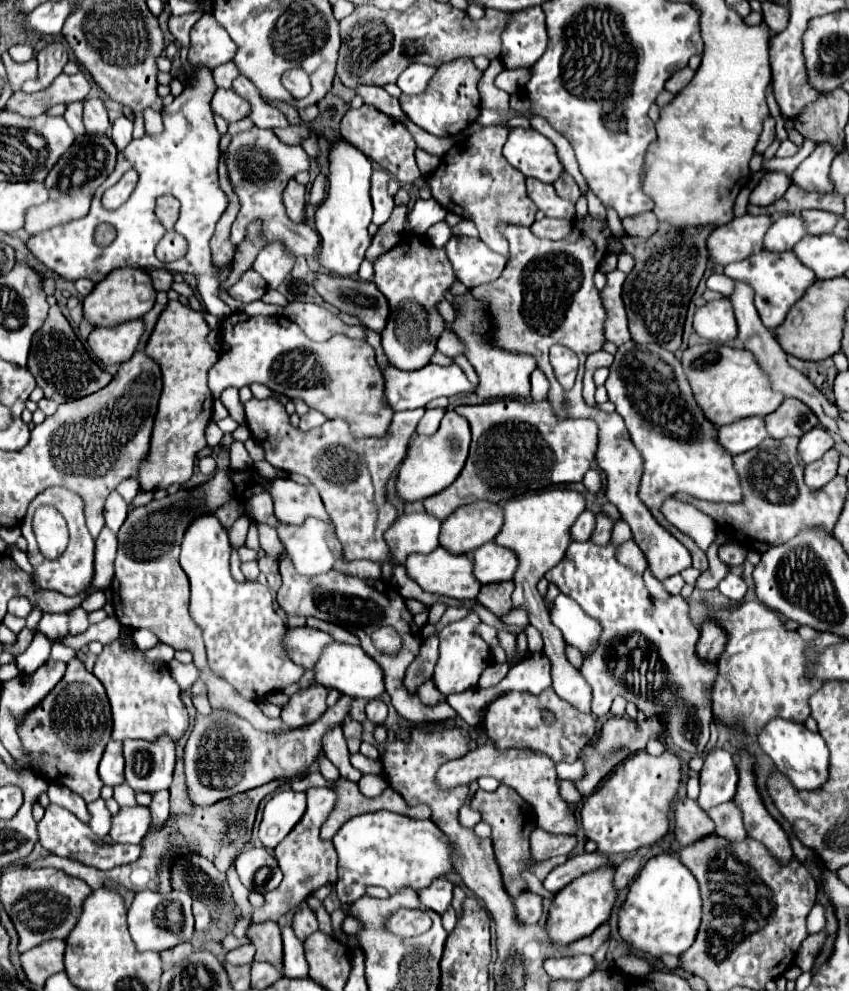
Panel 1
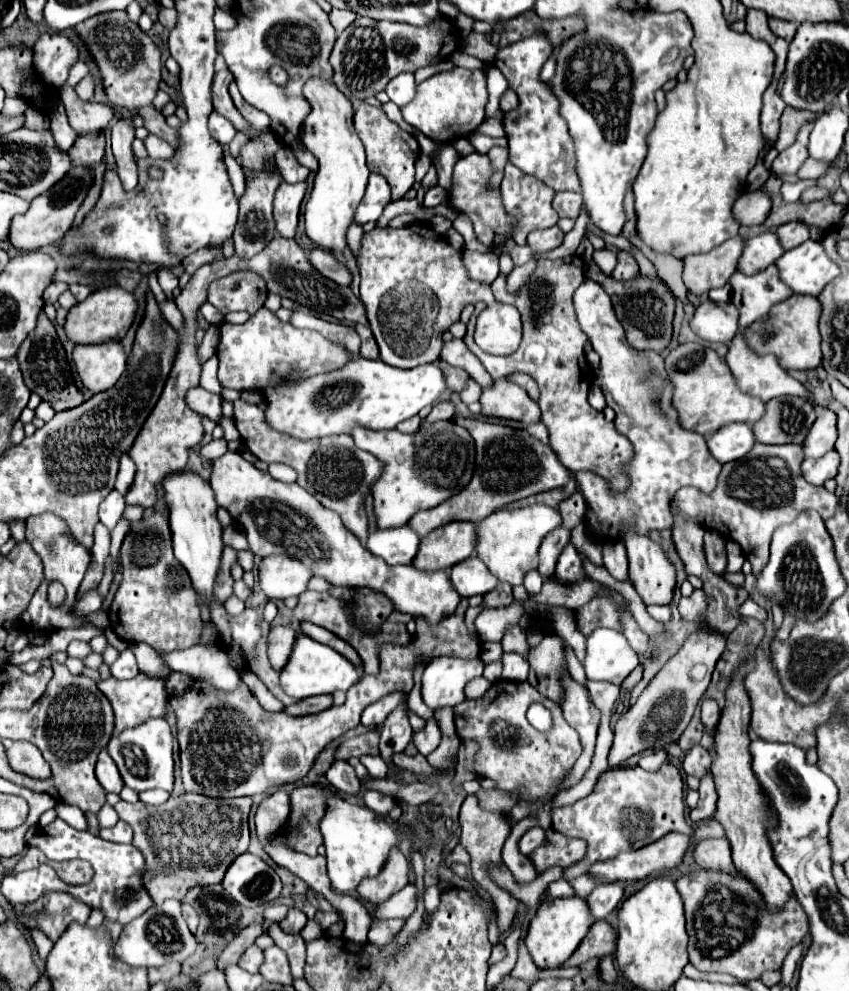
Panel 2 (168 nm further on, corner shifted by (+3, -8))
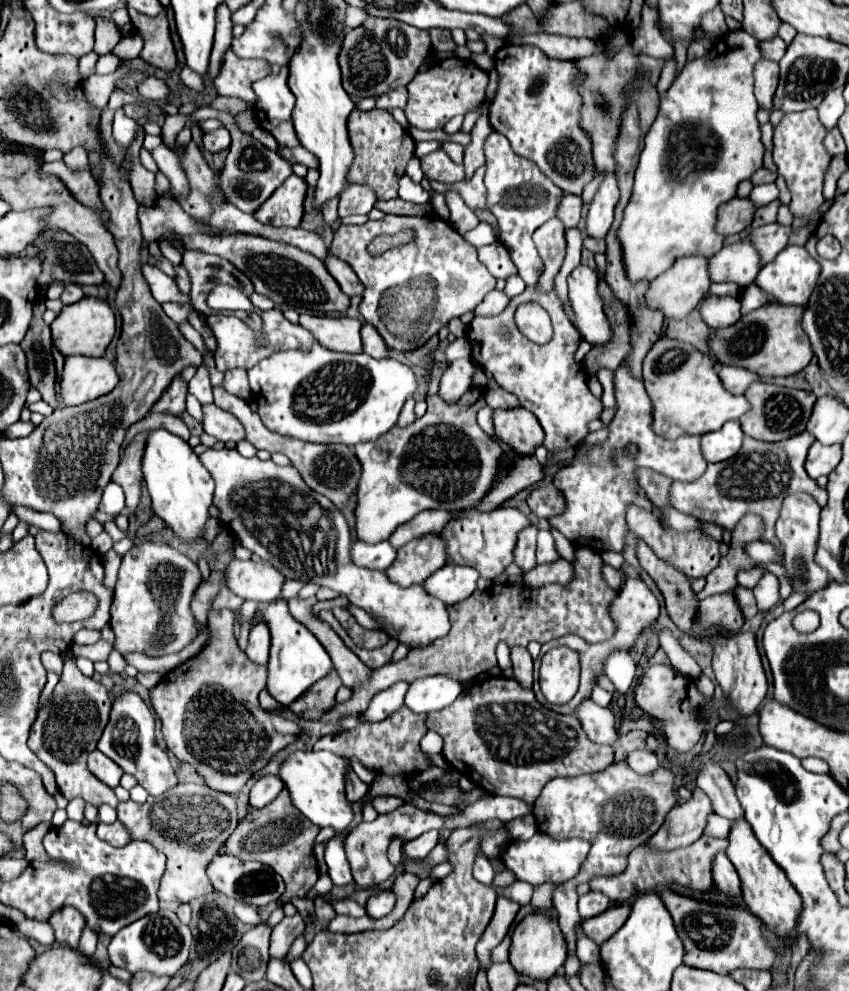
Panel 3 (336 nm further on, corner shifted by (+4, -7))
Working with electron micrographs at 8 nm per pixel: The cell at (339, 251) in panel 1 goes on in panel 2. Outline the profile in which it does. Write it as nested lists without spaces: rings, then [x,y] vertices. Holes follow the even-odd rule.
[[[308,79],[304,85],[304,97],[310,101],[312,111],[300,129],[300,139],[320,163],[314,179],[314,189],[304,211],[306,235],[316,245],[328,249],[334,257],[338,257],[348,247],[346,233],[348,227],[356,223],[354,213],[364,199],[370,171],[364,157],[364,145],[352,127],[354,111],[350,99],[344,97],[332,81],[320,79]]]

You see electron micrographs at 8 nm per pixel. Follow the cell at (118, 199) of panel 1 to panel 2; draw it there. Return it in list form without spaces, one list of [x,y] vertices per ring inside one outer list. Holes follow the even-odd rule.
[[[128,119],[116,121],[112,127],[112,153],[118,163],[120,179],[126,191],[132,191],[138,185],[138,175],[132,175],[134,173],[132,141],[134,141],[134,127],[128,123]]]

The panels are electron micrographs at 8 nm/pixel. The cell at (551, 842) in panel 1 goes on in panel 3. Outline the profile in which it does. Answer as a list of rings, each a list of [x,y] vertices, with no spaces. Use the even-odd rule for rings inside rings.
[[[529,814],[529,816],[523,816],[519,820],[513,820],[513,822],[507,822],[505,824],[507,830],[511,832],[511,838],[513,840],[529,840],[535,832],[537,832],[537,824],[535,824],[535,818]]]

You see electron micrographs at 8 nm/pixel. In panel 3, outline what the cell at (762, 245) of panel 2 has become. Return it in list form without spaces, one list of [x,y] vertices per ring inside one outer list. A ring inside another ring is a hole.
[[[735,242],[713,254],[707,260],[707,270],[713,282],[737,282],[747,286],[759,272],[759,254],[751,242]]]

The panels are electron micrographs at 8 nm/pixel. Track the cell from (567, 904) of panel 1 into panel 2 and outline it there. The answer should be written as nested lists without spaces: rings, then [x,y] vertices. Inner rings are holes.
[[[570,897],[570,899],[546,899],[536,915],[530,921],[530,929],[526,935],[526,947],[534,959],[536,965],[540,967],[560,967],[582,943],[586,937],[588,929],[594,923],[594,915],[590,913],[588,901],[584,897]]]

